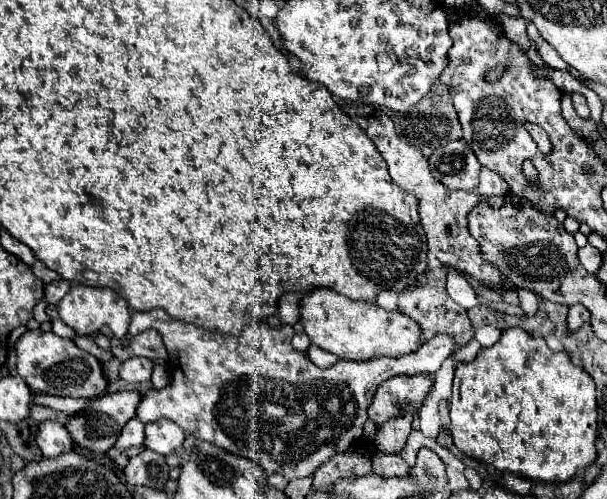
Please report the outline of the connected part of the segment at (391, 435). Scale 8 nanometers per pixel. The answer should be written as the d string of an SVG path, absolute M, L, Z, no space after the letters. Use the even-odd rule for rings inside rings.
M406 417L388 419L374 437L374 447L384 453L398 453L410 435L410 421Z

